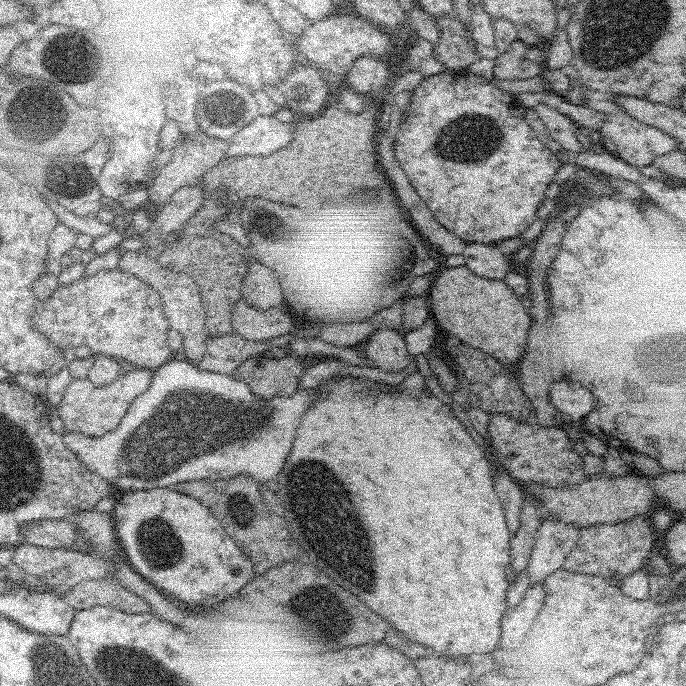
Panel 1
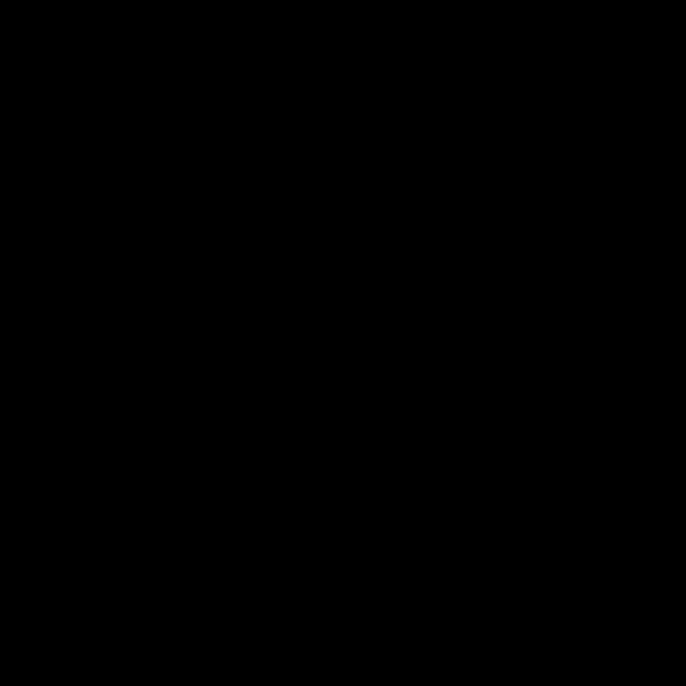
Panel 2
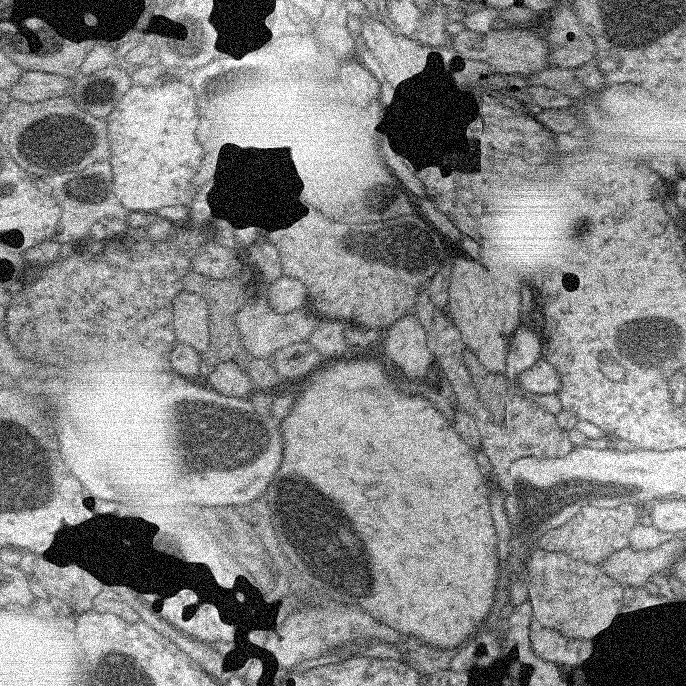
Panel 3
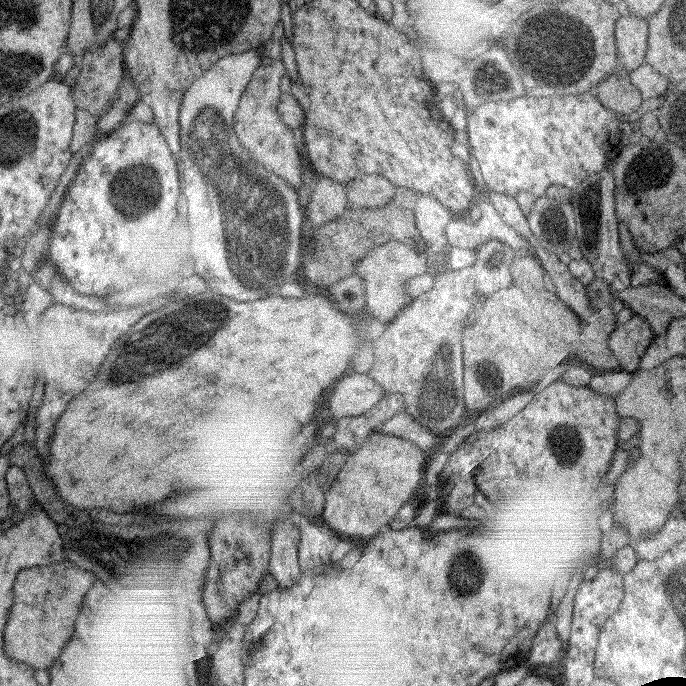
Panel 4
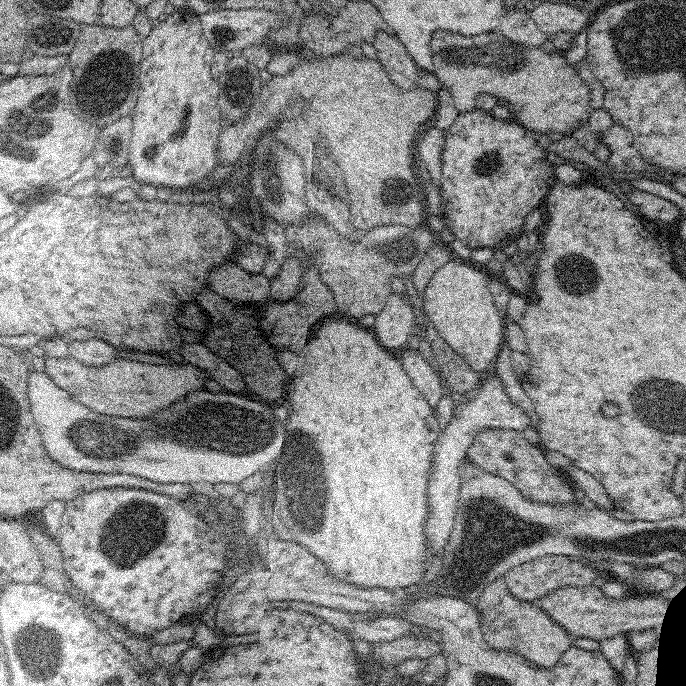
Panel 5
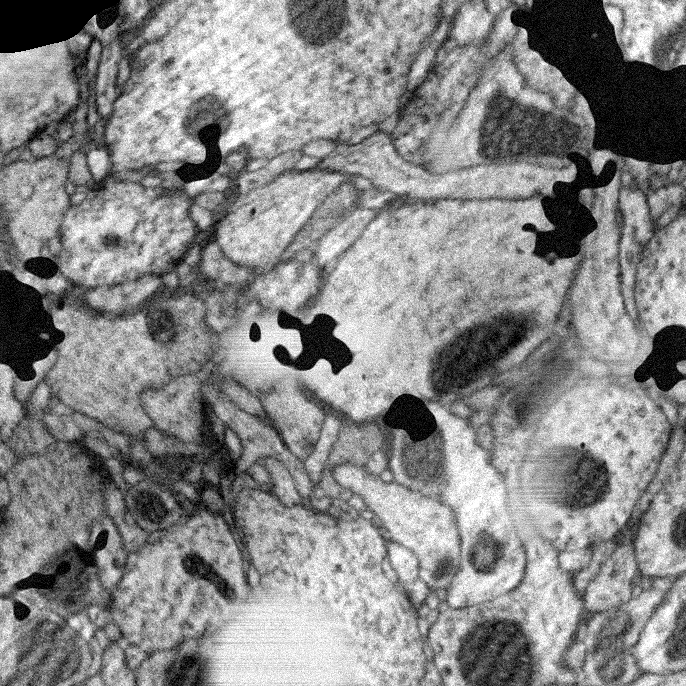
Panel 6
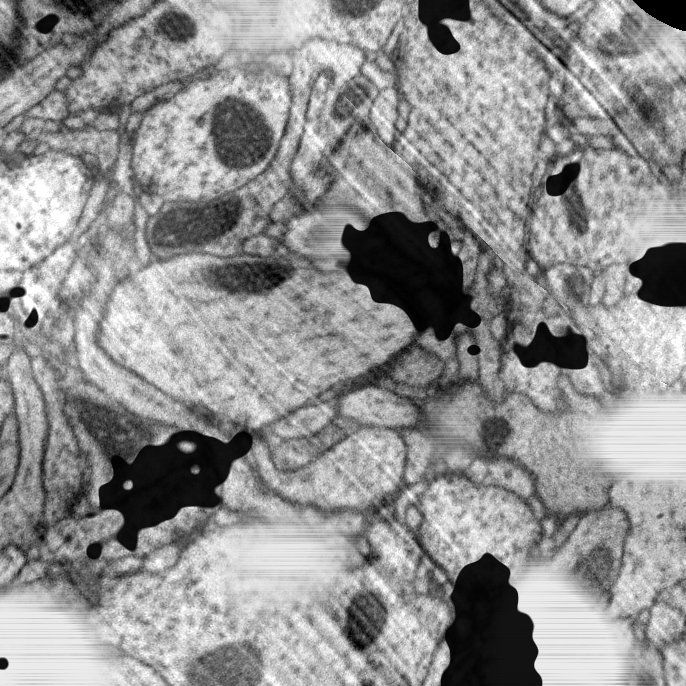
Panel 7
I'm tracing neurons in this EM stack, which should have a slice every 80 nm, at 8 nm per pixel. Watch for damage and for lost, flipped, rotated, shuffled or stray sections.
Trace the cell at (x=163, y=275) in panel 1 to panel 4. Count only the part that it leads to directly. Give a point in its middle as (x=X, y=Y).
(x=373, y=192)

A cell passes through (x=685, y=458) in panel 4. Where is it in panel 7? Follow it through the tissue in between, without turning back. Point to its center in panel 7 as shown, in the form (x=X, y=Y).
(x=658, y=550)

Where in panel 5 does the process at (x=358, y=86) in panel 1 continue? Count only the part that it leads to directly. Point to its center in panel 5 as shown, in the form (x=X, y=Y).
(x=401, y=71)

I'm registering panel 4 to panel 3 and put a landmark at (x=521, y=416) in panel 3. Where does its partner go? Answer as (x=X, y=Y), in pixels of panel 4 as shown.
(x=252, y=547)

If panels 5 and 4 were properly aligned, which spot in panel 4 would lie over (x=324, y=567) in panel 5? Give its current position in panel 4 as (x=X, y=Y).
(x=79, y=397)

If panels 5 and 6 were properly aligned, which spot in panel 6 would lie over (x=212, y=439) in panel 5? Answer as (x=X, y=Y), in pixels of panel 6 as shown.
(x=440, y=466)

